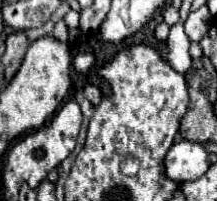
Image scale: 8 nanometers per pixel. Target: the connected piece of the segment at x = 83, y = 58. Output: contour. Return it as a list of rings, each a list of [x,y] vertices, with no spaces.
[[[80,52],[72,61],[73,68],[80,73],[87,72],[95,65],[96,59],[93,53]]]

